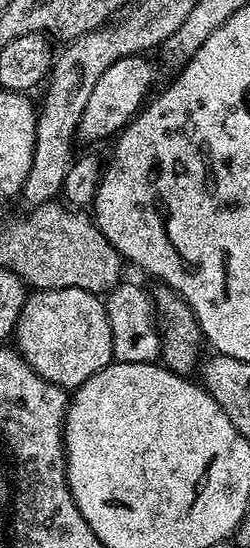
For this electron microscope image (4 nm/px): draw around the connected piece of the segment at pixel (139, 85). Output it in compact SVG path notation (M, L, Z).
M144 56L123 58L110 64L110 68L106 68L106 72L98 76L98 84L94 84L94 92L90 92L90 100L86 100L86 108L80 117L80 138L84 137L88 142L100 142L108 137L111 139L119 135L140 113L149 97L148 89L152 86L152 66L146 59Z

